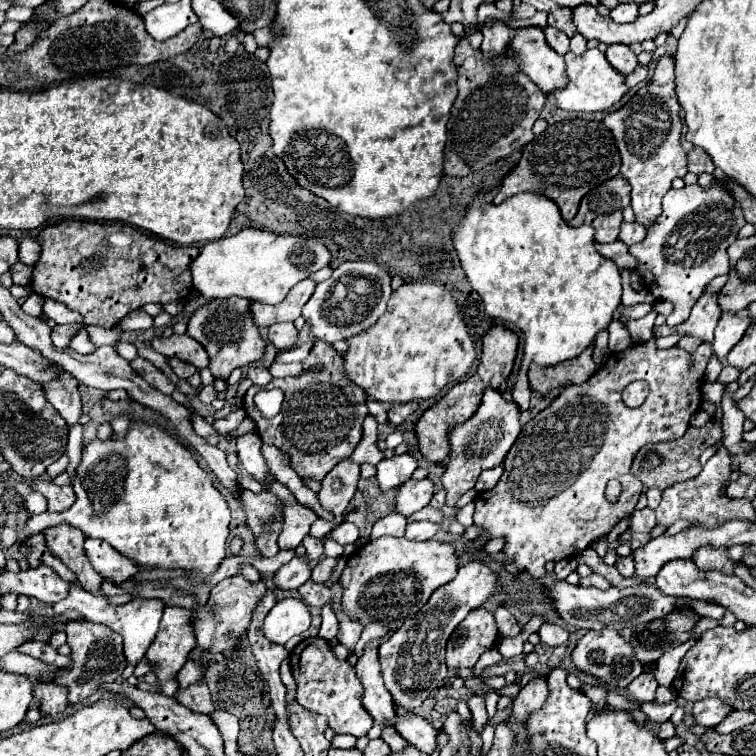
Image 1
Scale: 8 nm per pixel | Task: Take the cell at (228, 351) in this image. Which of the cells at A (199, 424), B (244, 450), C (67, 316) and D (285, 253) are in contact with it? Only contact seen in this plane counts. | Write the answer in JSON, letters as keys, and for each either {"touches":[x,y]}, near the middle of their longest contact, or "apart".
{"A":"apart","B":"apart","C":"apart","D":{"touches":[230,296]}}

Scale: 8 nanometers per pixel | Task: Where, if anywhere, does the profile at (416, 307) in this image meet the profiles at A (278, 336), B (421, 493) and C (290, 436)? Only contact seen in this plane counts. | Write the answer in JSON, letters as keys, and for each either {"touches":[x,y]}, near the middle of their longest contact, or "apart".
{"A":"apart","B":"apart","C":{"touches":[351,379]}}

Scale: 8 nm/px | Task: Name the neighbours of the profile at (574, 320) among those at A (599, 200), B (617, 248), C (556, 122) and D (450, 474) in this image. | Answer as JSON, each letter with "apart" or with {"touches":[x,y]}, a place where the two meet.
{"A":{"touches":[587,225]},"B":{"touches":[605,257]},"C":{"touches":[538,194]},"D":{"touches":[517,406]}}

